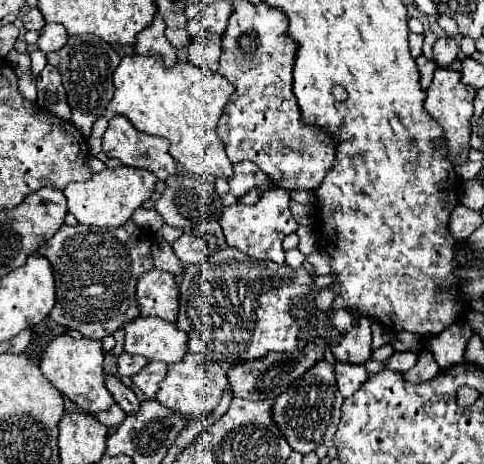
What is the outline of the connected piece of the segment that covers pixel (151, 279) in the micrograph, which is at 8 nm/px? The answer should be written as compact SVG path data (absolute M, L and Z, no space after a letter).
M159 268L141 274L137 282L137 302L141 306L141 316L157 316L167 322L175 322L179 310L175 276Z

